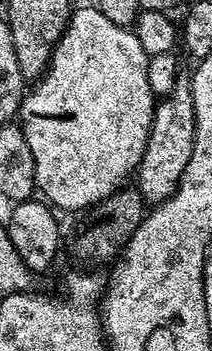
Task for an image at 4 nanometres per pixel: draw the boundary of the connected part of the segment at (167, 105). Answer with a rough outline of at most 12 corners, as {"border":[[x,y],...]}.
{"border":[[189,77],[154,107],[136,171],[143,203],[173,196],[192,160]]}

